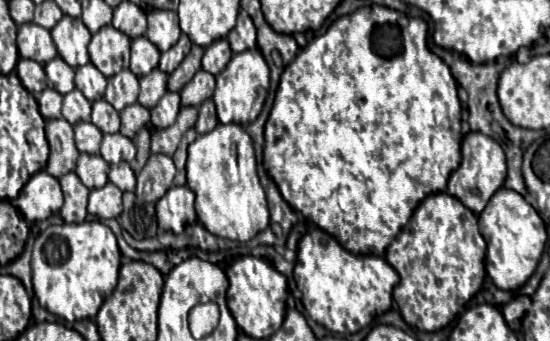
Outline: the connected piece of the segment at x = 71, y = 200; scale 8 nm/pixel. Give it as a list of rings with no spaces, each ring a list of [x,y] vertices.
[[[68,172],[60,178],[60,186],[64,195],[64,203],[60,208],[60,216],[66,224],[78,224],[86,218],[86,204],[90,190],[80,182],[76,172]]]

